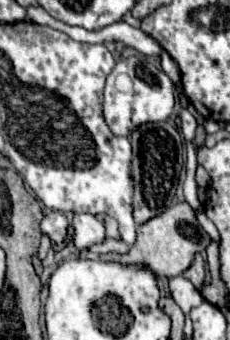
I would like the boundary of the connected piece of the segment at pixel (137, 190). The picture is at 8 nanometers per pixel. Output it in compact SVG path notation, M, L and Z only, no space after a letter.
M162 121L160 125L144 123L128 135L128 141L132 145L132 165L130 165L134 181L132 209L134 209L134 221L140 225L146 219L160 215L174 203L178 177L184 165L184 149L178 129L168 121Z

